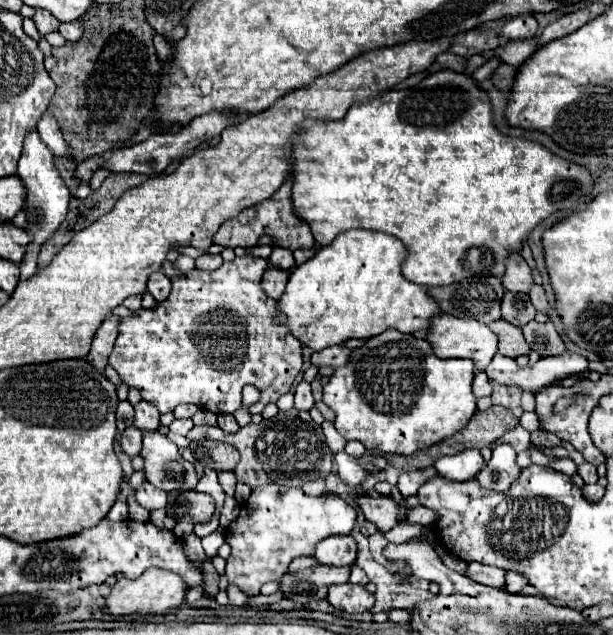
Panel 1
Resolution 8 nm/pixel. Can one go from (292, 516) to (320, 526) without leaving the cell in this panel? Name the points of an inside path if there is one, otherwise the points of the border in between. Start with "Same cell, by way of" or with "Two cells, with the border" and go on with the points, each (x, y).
Same cell, by way of (315, 524)

